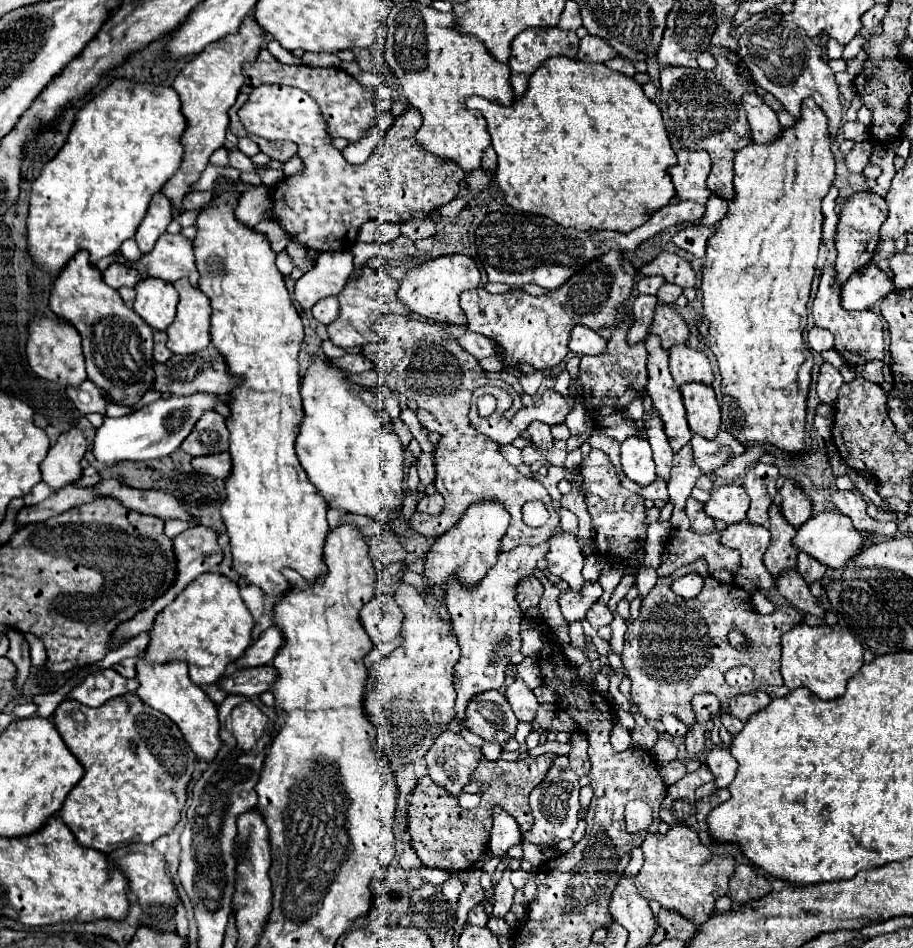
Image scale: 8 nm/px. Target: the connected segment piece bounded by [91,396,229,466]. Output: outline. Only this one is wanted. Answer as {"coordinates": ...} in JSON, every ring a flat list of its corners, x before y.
{"coordinates":[[171,396,167,400,159,398,127,416,121,418,107,418,103,420,101,428,97,428,93,440,93,456,97,462,105,466,113,466,119,462,143,462,143,460,159,460,175,452,181,442,193,430,193,424,201,418,205,410,213,410,217,400,229,400,229,396,185,396,177,398]]}

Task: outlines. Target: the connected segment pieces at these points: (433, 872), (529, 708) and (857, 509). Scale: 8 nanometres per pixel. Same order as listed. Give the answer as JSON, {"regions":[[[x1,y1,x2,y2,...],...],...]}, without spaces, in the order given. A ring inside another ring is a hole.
{"regions":[[[421,866,421,868,419,868,419,872,425,876,425,882,435,884,435,886,443,884,447,878,451,877,451,873,447,872,447,870,439,870,439,868,427,868,427,866]],[[517,678,511,686,507,686,505,698,509,700,515,716,521,722,533,722,535,720,535,712,537,712,537,698,535,694,525,686,525,682,521,678]],[[833,490,831,498,833,498,835,508,853,520,855,528,865,530,865,532,877,532,877,534,883,534,883,536,893,536,895,534,897,524,895,522,877,522,877,520,873,520,867,514,867,504,855,492,851,492,851,490]]]}

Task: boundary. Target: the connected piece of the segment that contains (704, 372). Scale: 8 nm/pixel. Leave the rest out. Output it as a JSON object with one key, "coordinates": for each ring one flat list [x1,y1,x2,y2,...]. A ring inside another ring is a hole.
{"coordinates":[[675,344,669,350,669,368,677,386,685,382,713,382,709,358,703,352,689,348,687,344]]}

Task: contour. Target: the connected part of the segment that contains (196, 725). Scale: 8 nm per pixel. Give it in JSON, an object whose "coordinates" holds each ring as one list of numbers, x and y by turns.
{"coordinates":[[147,648,139,654,139,660,137,660,137,680,141,684,137,690,137,696,141,698,143,704,163,712,181,728,185,740,189,742,199,762,213,762,219,750,225,746,225,742,219,738,221,726,219,726,219,716,217,716,217,704,203,692,201,686,191,682,185,660,149,664,145,654,147,654]]}

